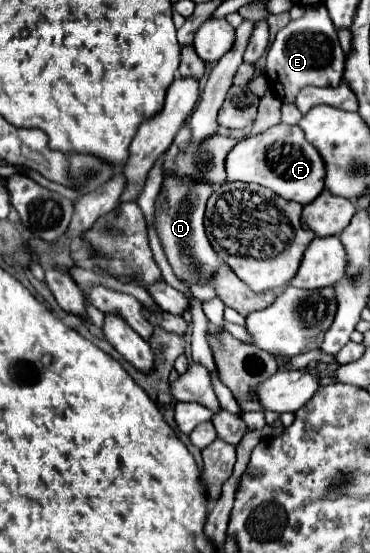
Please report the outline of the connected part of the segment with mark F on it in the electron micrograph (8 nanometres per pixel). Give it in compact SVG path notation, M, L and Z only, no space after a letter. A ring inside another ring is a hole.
M277 124L263 134L237 142L227 156L227 180L255 182L275 190L275 194L287 200L309 204L325 188L325 162L317 148L305 140L305 134L299 126Z

